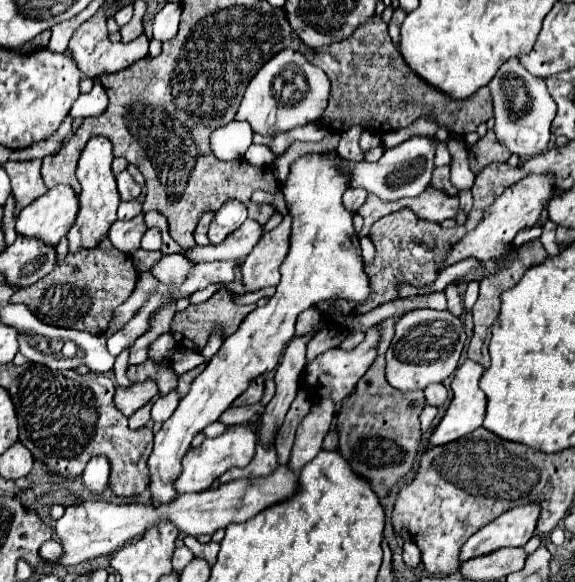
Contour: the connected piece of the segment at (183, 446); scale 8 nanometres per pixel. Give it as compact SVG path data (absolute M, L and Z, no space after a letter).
M307 154L291 164L289 178L283 184L283 194L285 194L289 214L293 216L293 232L291 232L291 250L289 250L285 262L281 264L281 282L277 284L277 292L267 302L267 306L255 308L241 322L239 330L223 342L219 352L209 360L207 368L193 380L189 394L179 402L173 416L167 422L163 422L161 430L155 434L153 452L147 460L149 472L151 472L153 502L169 502L169 500L177 498L177 492L173 490L171 482L181 472L181 458L191 448L191 440L195 438L195 434L201 432L207 424L219 420L219 416L231 406L231 402L239 394L245 392L245 386L249 386L249 382L253 378L273 370L277 366L285 344L295 336L295 320L303 310L307 310L323 300L349 300L349 302L363 304L369 298L369 294L371 294L369 276L365 274L359 236L355 234L355 228L353 228L353 220L351 220L353 214L349 210L345 210L341 204L341 196L345 190L347 190L345 174L341 174L333 166L333 162L323 162L323 158L317 154Z

